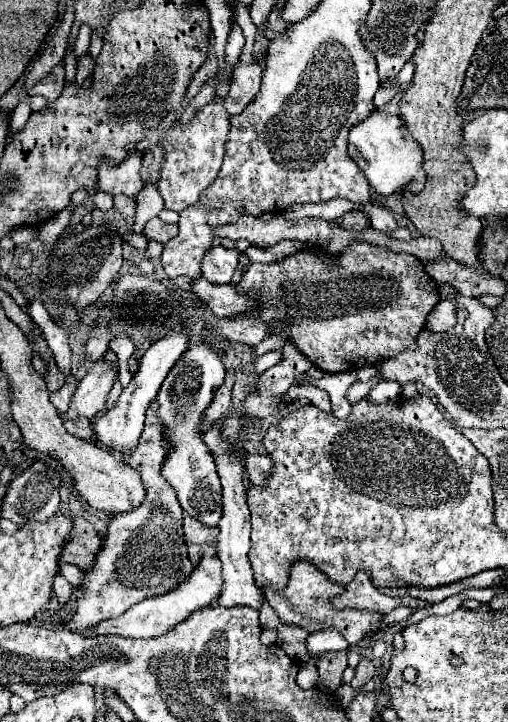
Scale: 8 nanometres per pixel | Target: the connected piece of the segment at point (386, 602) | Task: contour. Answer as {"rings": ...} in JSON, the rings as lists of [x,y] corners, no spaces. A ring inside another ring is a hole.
{"rings":[[[359,571],[355,579],[345,587],[345,593],[333,599],[335,609],[351,607],[359,611],[377,611],[377,613],[391,613],[399,605],[409,605],[413,609],[425,609],[429,603],[415,597],[391,597],[377,591],[371,583],[371,575],[367,571]]]}

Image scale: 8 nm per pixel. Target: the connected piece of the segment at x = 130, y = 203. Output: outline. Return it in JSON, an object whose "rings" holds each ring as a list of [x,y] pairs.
{"rings":[[[117,195],[117,197],[115,197],[115,207],[125,215],[125,219],[131,219],[131,217],[135,215],[135,201],[129,199],[129,197]]]}

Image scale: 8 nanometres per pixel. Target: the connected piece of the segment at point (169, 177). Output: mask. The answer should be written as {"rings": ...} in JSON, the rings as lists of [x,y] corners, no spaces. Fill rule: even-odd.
{"rings":[[[223,99],[205,105],[189,125],[175,123],[167,131],[167,139],[161,143],[165,147],[165,163],[157,183],[157,189],[165,201],[165,209],[181,213],[183,209],[199,201],[201,191],[213,183],[213,179],[221,169],[227,133],[229,133],[229,115],[223,107]]]}

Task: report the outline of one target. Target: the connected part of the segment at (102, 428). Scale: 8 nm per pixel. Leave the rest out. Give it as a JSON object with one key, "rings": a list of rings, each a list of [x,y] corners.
{"rings":[[[183,325],[181,331],[173,331],[169,335],[165,335],[163,339],[155,341],[141,357],[141,367],[139,371],[133,375],[129,387],[123,389],[119,401],[115,403],[115,407],[107,413],[103,413],[103,417],[99,417],[93,425],[93,431],[99,437],[99,443],[109,447],[115,453],[129,453],[133,451],[133,445],[137,445],[137,439],[141,435],[143,429],[143,421],[145,421],[145,411],[149,407],[149,403],[157,397],[161,383],[165,381],[167,373],[173,369],[175,361],[185,353],[185,349],[189,347],[189,333],[191,333],[191,325]]]}

